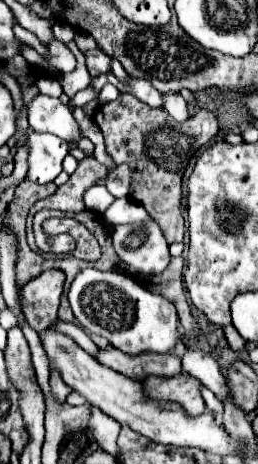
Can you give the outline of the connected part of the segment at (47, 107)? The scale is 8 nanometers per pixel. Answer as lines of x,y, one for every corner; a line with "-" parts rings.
37,95
29,105
29,125
37,133
53,133
67,143
77,143
83,133
79,123
75,121
71,109
63,105
59,99
47,97
47,95

